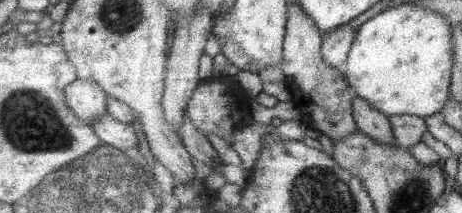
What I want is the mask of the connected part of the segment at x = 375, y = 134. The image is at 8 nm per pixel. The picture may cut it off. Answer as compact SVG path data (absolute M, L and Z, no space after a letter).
M359 96L355 99L355 118L360 130L371 135L375 141L399 146L390 117L375 109L367 99Z

